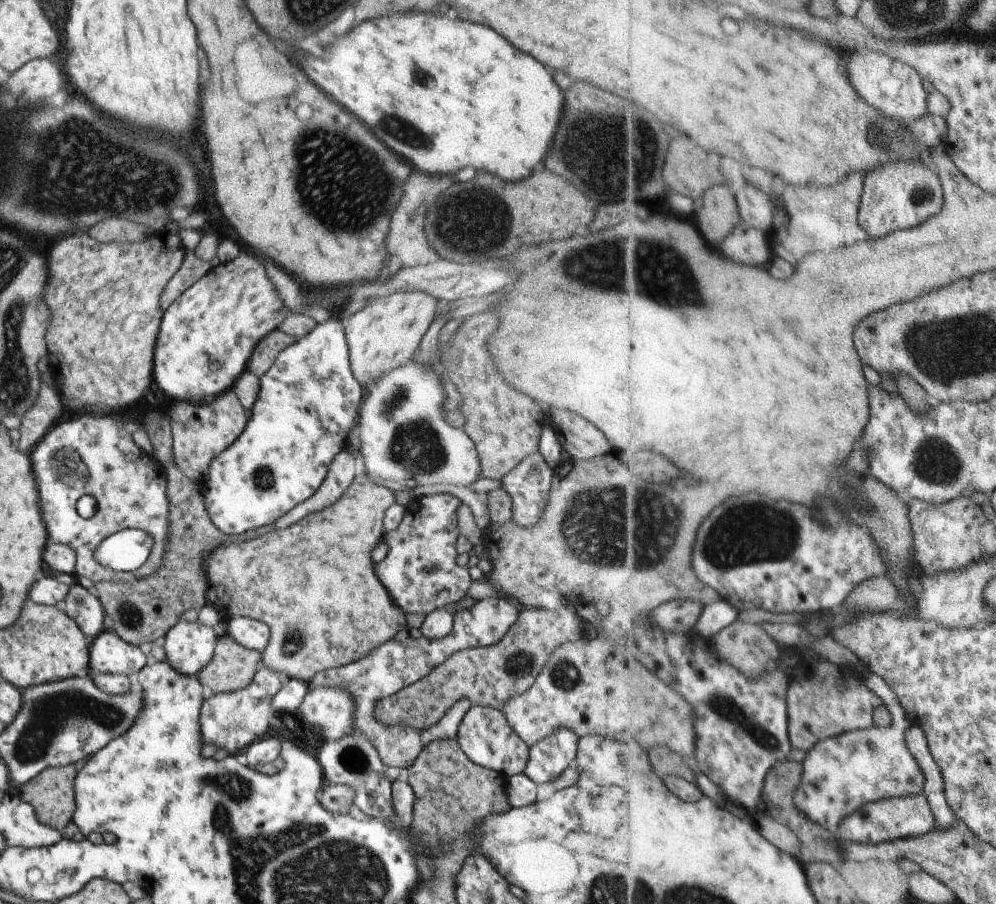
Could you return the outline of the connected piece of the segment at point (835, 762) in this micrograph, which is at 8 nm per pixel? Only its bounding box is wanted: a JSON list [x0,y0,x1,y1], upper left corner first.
[796,664,926,837]

